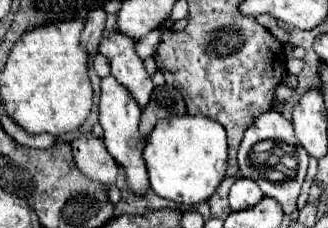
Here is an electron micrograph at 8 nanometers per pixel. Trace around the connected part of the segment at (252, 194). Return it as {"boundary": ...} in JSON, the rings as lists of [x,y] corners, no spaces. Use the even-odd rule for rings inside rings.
{"boundary":[[[240,176],[230,188],[230,208],[232,210],[250,208],[250,206],[258,204],[262,198],[264,198],[264,194],[260,192],[258,184],[244,176]]]}

